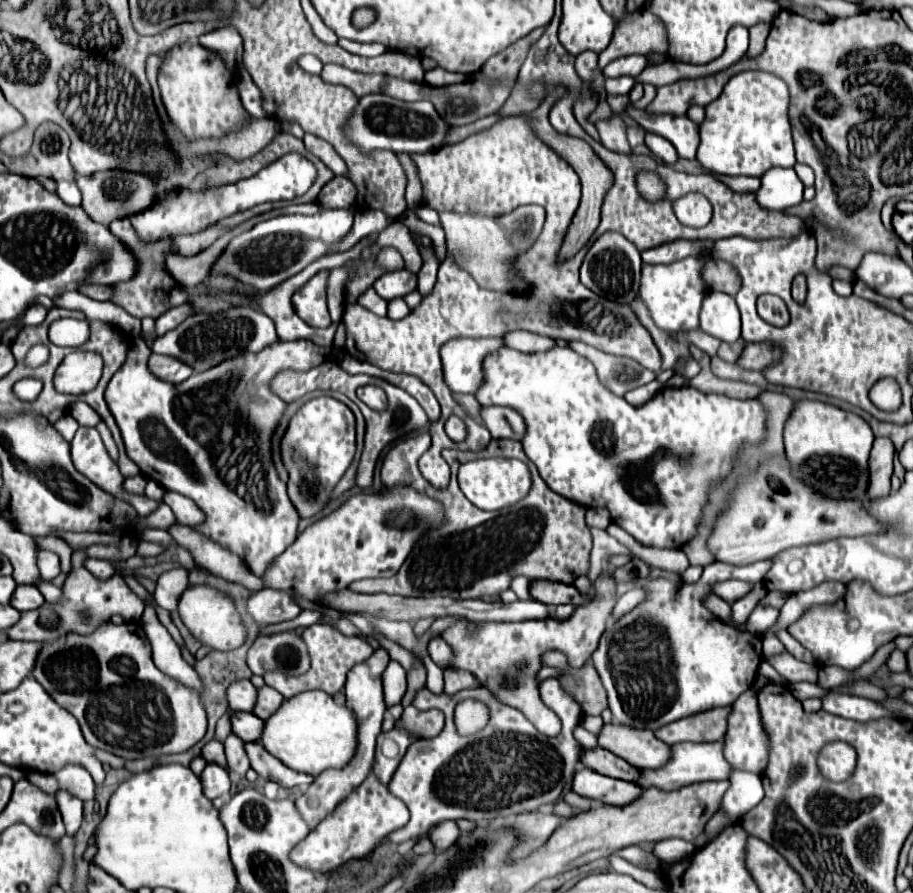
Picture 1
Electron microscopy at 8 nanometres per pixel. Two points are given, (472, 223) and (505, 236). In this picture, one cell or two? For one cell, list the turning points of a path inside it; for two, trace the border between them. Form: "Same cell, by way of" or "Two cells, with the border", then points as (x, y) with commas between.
Same cell, by way of (494, 237)

